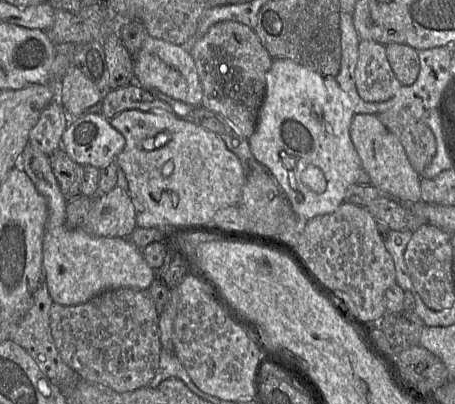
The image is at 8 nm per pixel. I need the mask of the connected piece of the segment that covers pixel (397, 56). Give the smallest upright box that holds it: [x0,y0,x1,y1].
[385,43,420,86]

